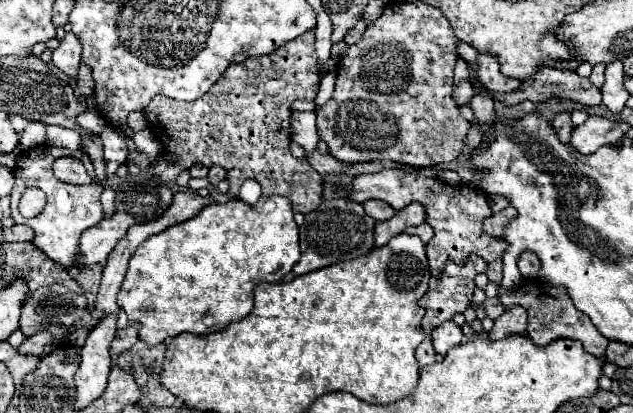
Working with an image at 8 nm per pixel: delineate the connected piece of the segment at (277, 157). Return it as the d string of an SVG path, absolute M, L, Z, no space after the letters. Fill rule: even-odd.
M307 32L269 56L231 64L213 88L195 102L155 96L143 114L149 130L161 140L163 152L159 154L159 164L151 166L147 172L169 184L181 170L193 164L203 164L207 168L219 164L227 170L229 194L237 196L241 184L253 178L261 184L265 196L287 196L293 212L311 212L321 204L321 176L305 160L291 156L289 120L291 102L313 102L317 96L319 74L315 62L315 34ZM165 154L175 154L177 162L167 162Z

